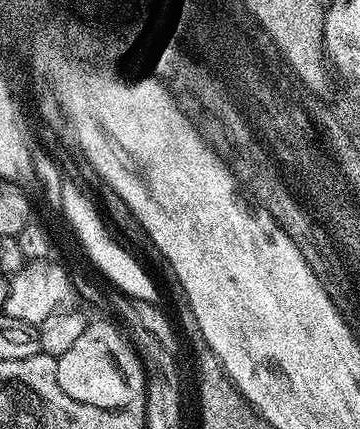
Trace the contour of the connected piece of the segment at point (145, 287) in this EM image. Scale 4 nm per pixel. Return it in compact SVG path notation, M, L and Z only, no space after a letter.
M71 178L63 180L60 213L64 214L66 222L75 230L75 236L80 246L94 266L117 289L129 295L132 301L137 300L157 304L160 301L159 290L154 280L144 270L140 262L113 238L114 233L107 225L102 211L96 206L95 202L94 204L85 197L84 192L75 181L71 180Z

